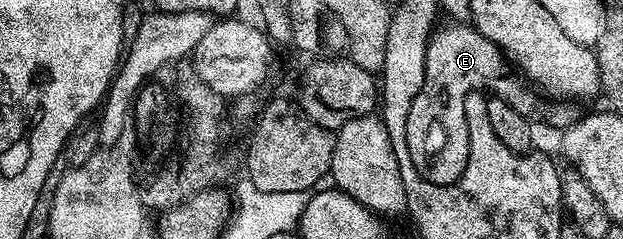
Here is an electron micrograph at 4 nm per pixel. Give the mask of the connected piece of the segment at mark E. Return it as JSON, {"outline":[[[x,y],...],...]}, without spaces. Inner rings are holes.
{"outline":[[[454,19],[446,23],[448,25],[443,30],[440,28],[427,42],[421,91],[417,91],[413,107],[409,107],[409,119],[405,123],[405,143],[409,147],[411,165],[422,180],[434,185],[442,185],[448,180],[447,168],[450,167],[451,161],[457,160],[458,157],[459,160],[466,158],[469,147],[469,123],[465,119],[465,99],[476,91],[489,91],[505,71],[504,54],[492,41],[485,40],[473,24]]]}

